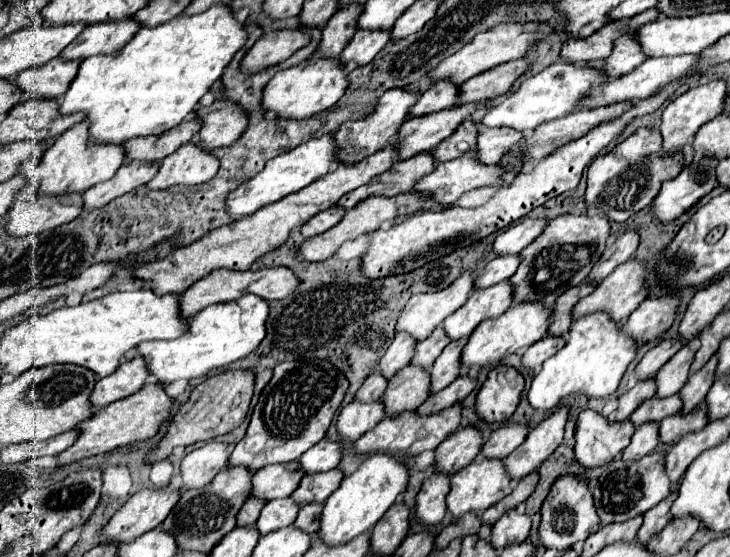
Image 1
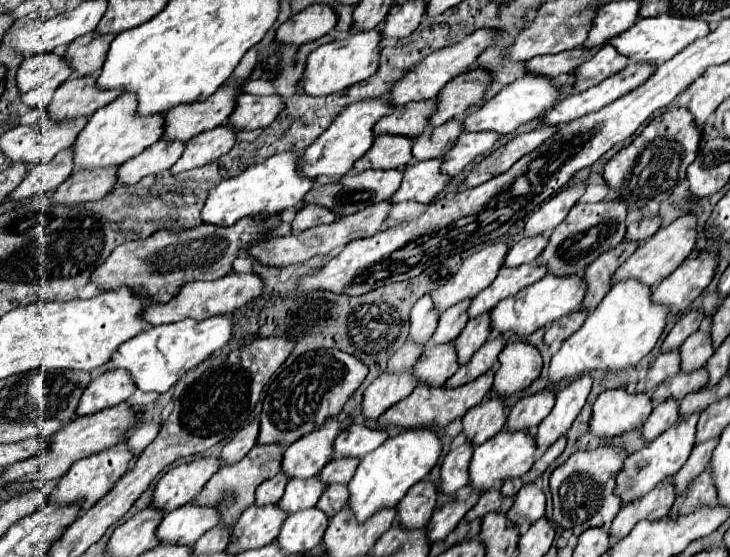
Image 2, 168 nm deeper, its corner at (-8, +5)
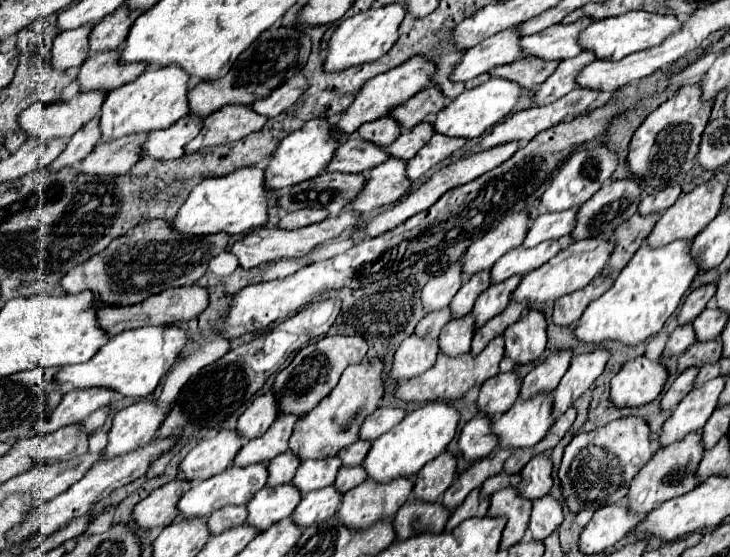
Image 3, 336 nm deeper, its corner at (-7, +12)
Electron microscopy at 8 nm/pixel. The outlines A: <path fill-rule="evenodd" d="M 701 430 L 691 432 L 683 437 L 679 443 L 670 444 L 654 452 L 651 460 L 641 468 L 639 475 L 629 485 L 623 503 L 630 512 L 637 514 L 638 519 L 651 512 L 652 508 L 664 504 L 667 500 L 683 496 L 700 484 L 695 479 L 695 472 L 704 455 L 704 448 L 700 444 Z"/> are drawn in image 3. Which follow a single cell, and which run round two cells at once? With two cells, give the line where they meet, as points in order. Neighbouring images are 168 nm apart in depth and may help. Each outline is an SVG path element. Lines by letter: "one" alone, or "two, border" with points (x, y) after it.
A: one

